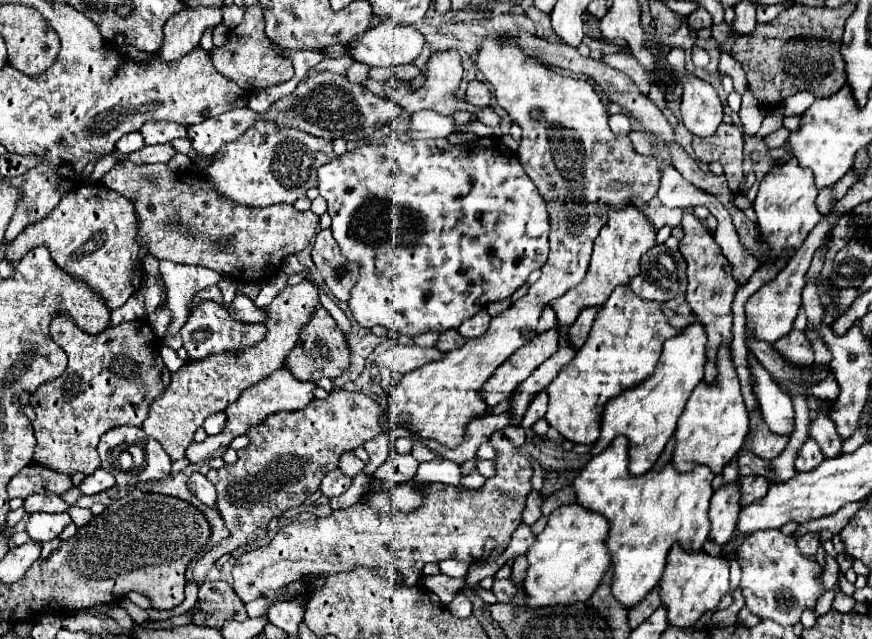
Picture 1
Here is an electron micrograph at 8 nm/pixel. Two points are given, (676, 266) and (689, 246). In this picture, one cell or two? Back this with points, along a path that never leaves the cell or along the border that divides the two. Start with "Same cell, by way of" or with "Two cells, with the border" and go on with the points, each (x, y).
Two cells, with the border (679, 249), (680, 253), (682, 254), (682, 257), (686, 260), (687, 265), (687, 289), (683, 297)

